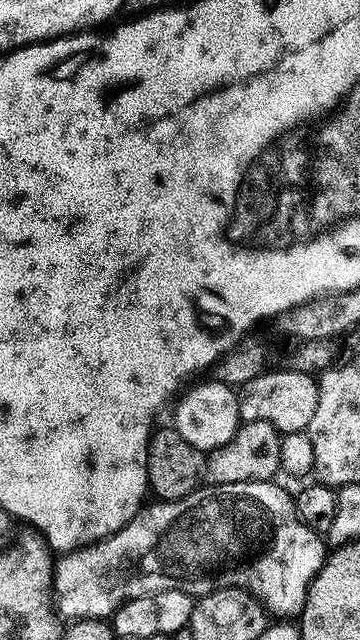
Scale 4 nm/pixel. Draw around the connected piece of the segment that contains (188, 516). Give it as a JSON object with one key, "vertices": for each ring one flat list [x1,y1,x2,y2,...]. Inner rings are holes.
{"vertices":[[277,481,269,482,241,482,240,484,224,484,223,486,203,485,201,488,192,491,188,496,184,496,175,502,164,502,161,500,151,501,143,505,138,515,129,522,124,528,120,528,115,534,107,534,101,540,92,542,88,546,81,546,78,550,72,550,61,555,57,559,54,567,54,594,60,600,58,610,61,617,66,620,79,619,109,619,121,608,128,598,139,598,148,596,156,592,168,592,169,590,179,590,185,594,201,596,211,594,213,590,219,588,241,588,249,591,256,597,259,603,262,603,267,611,278,620,294,620,301,615,304,604,306,603,306,594,310,590,314,577,322,570,322,565,328,557,328,546,320,537,319,531,313,530,307,526,301,518,298,517,298,509,295,499,290,498,290,494,282,486,277,486]]}

